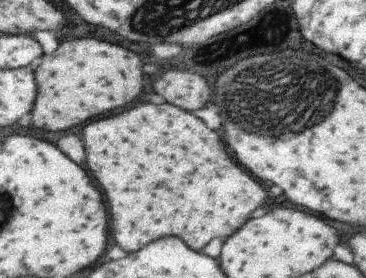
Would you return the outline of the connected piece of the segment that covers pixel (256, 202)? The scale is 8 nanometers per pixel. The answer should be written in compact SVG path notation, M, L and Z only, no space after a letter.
M144 102L144 104L138 104L130 110L124 110L122 114L116 114L116 116L110 116L110 118L100 118L100 120L94 120L90 122L88 126L84 126L84 144L86 144L86 152L88 152L88 168L90 172L96 176L96 180L100 182L100 186L104 188L106 192L106 198L108 198L108 206L110 206L110 214L112 214L112 236L114 240L126 250L126 252L134 252L134 250L140 250L144 248L148 242L156 240L156 238L162 238L162 236L180 236L190 248L196 248L196 250L202 250L210 240L214 238L226 238L230 236L236 228L242 226L242 222L246 220L246 216L256 208L260 206L264 200L266 200L266 192L260 188L260 184L248 176L228 154L226 154L226 148L224 148L224 142L220 138L218 132L210 130L206 126L204 120L200 120L198 116L178 108L178 106L172 106L172 104L152 104L152 102Z

